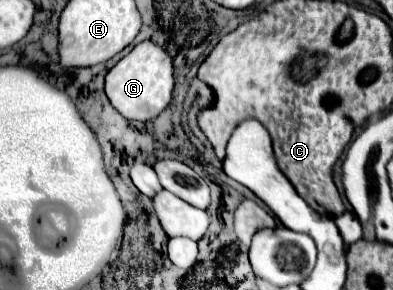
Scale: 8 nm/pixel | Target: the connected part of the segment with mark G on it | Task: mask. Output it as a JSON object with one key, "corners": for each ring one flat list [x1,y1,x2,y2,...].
{"corners":[[144,40,132,48,110,72,106,74,106,96,112,106,128,120,148,122,154,120,172,100,174,88,174,66,170,54,154,44,152,40]]}

